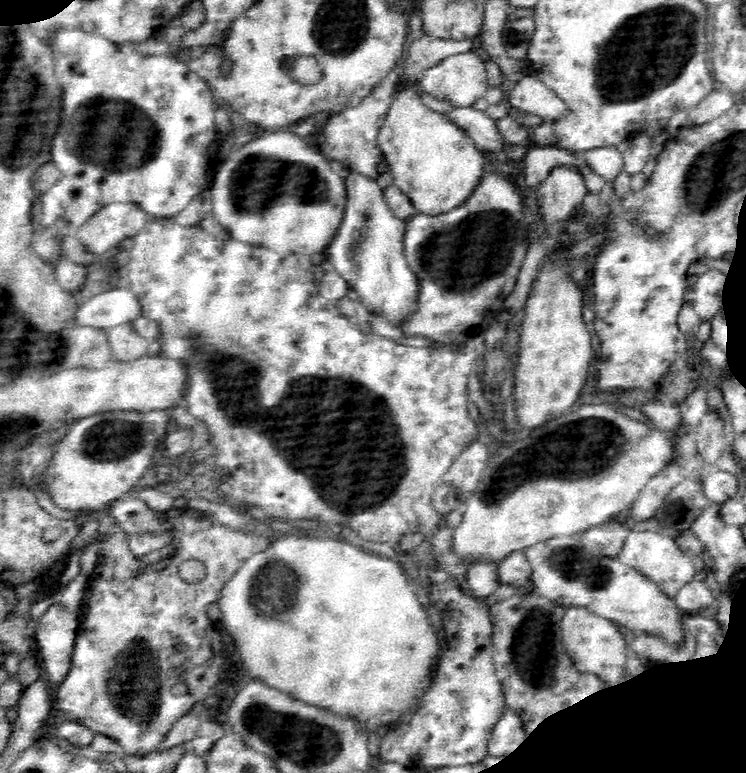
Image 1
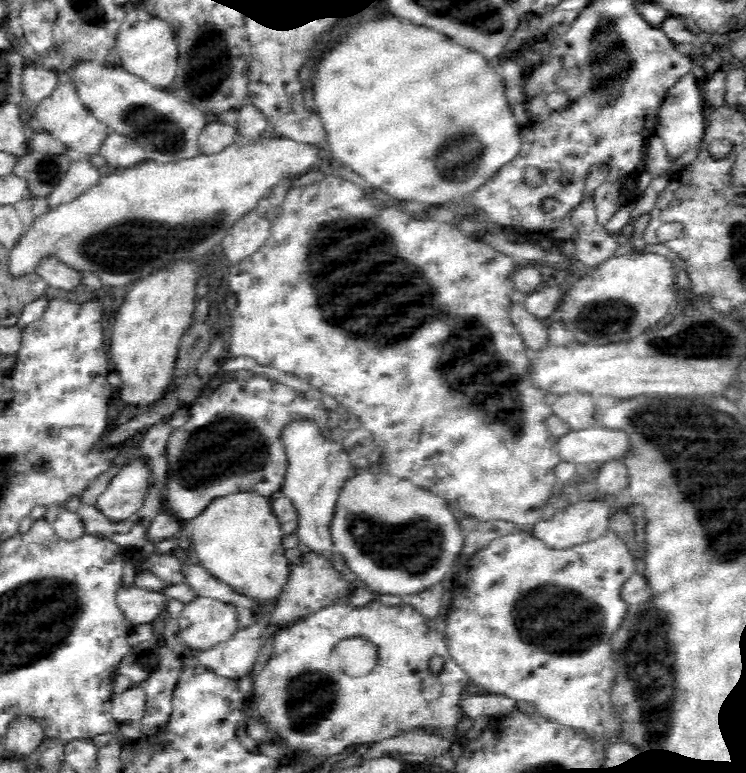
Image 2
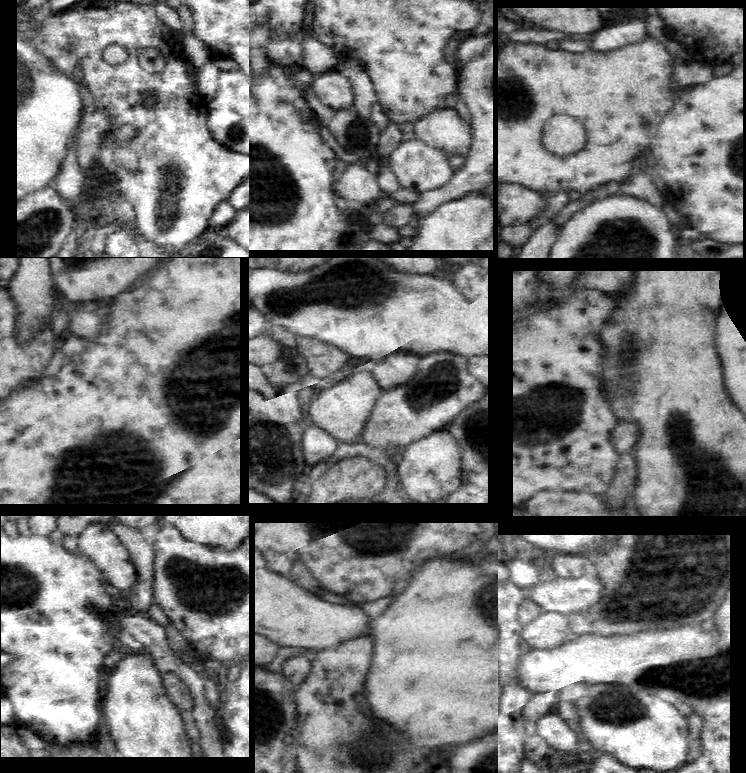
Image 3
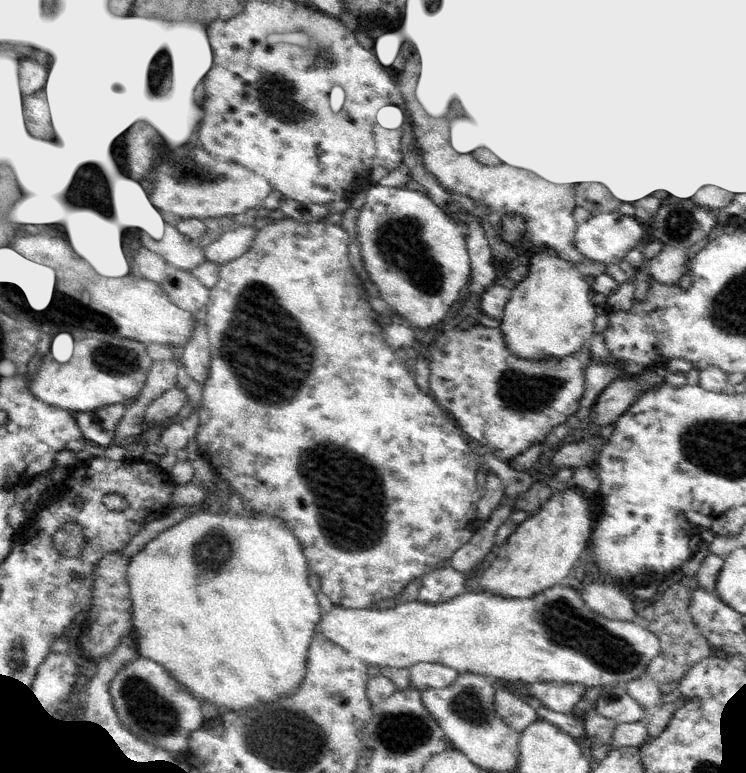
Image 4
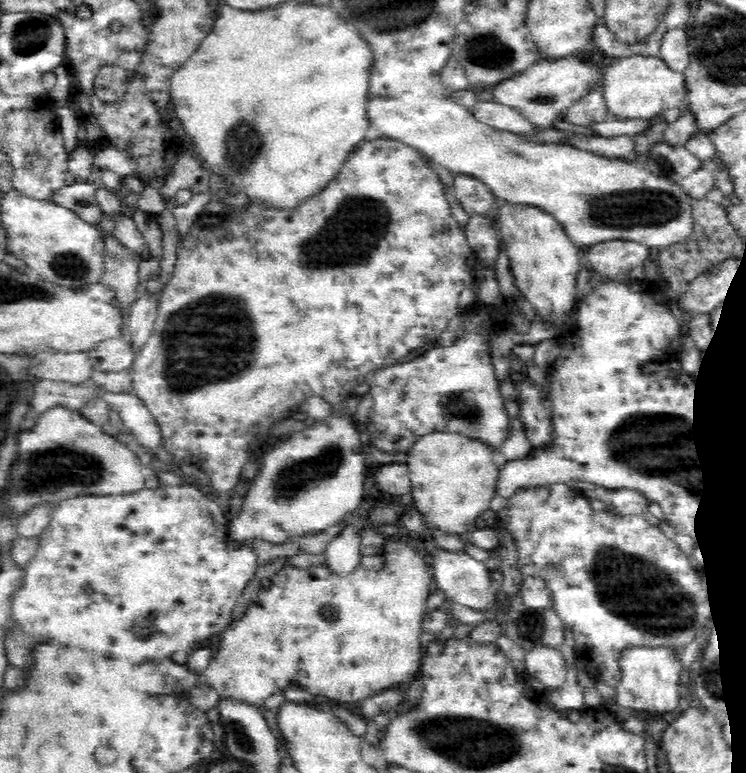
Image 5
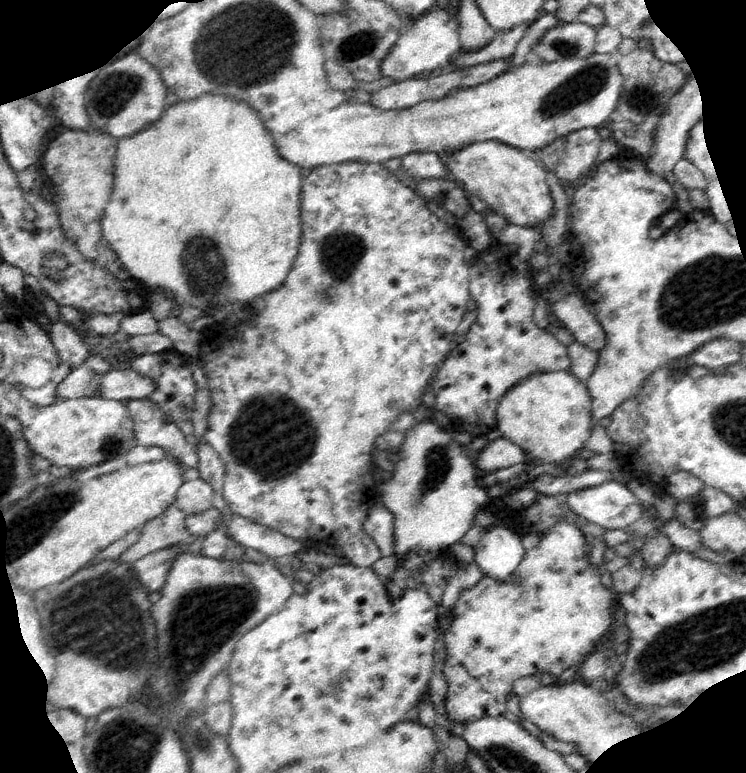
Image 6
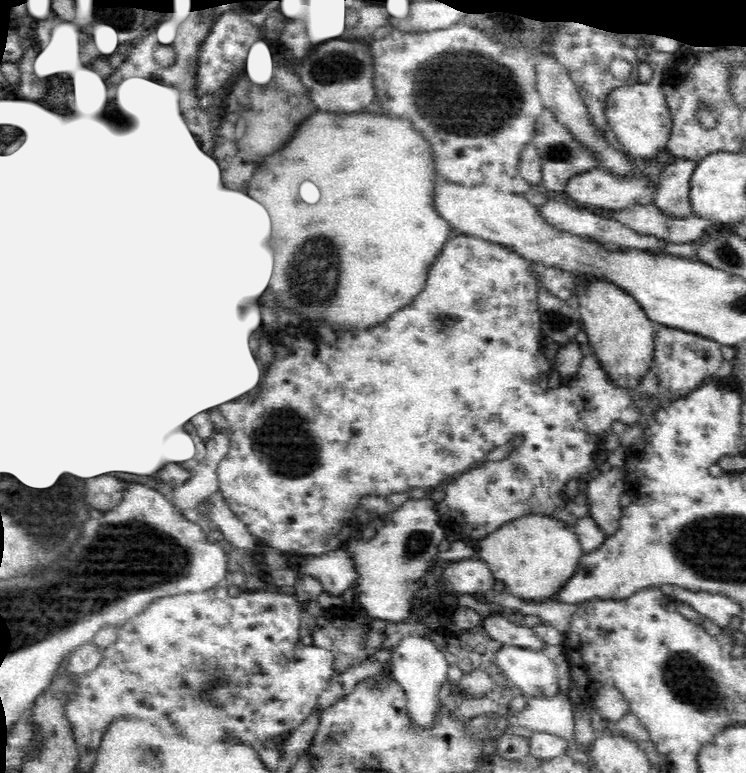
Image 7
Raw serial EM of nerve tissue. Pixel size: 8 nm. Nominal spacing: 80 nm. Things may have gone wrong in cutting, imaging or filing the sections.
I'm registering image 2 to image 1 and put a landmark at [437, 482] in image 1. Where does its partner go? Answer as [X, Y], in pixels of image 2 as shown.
[282, 233]

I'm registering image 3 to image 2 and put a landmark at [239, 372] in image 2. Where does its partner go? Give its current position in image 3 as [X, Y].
[228, 659]

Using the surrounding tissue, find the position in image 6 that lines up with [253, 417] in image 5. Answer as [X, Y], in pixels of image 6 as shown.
[350, 477]

